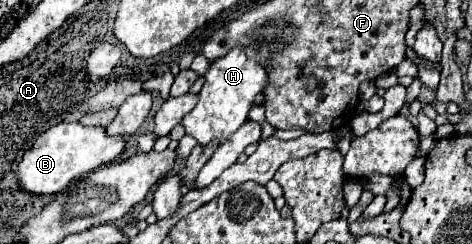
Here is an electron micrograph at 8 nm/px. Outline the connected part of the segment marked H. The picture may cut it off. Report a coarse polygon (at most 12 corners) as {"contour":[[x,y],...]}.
{"contour":[[244,48],[212,60],[182,118],[198,144],[248,120],[266,70]]}

